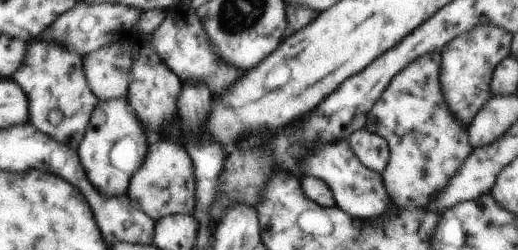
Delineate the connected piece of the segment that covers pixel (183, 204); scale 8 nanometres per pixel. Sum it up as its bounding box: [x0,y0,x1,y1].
[128,139,197,222]

